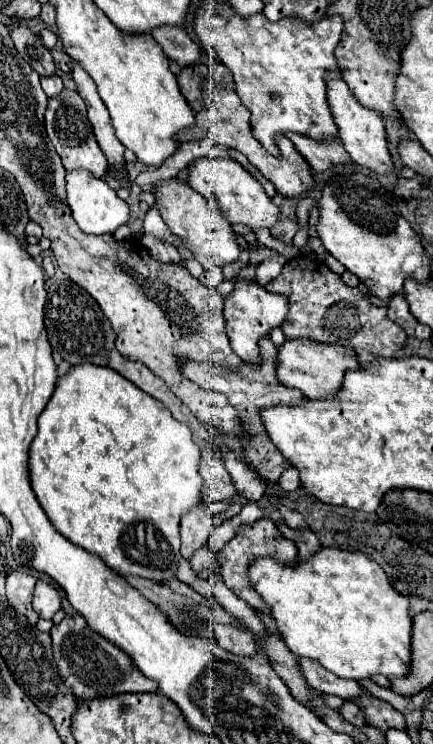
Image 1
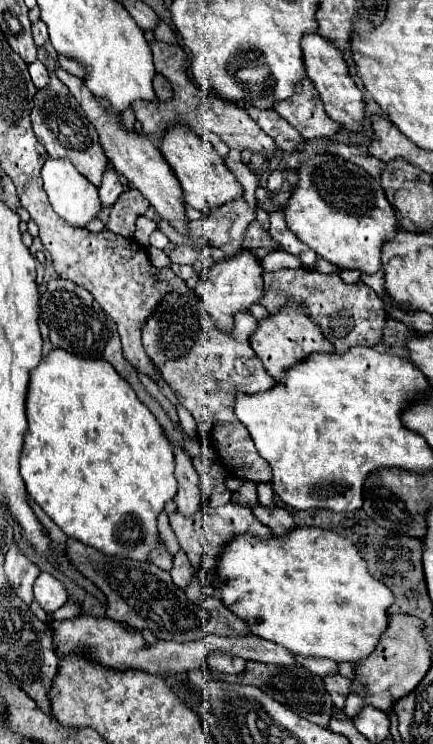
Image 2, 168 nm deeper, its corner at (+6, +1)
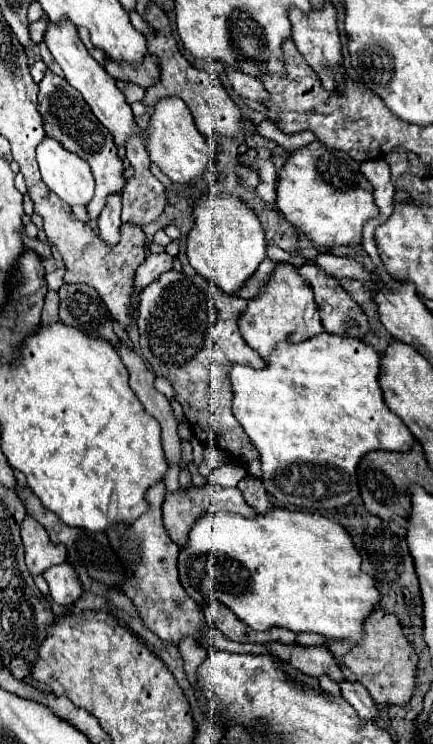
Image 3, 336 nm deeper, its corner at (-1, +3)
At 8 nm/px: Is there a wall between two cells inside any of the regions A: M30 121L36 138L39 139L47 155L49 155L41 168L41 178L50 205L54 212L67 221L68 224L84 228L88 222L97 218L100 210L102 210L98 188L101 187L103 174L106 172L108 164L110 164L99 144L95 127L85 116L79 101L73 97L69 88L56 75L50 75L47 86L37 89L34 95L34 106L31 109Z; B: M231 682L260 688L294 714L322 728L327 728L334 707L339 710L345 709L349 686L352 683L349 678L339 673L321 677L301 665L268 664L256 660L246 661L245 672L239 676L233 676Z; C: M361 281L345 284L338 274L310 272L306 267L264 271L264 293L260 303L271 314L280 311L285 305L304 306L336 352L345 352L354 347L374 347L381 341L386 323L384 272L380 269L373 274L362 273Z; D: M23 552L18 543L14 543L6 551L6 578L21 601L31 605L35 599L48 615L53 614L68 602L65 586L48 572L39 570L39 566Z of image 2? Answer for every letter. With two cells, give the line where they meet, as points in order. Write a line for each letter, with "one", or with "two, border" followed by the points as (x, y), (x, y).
A: two, border (49, 156), (66, 157), (97, 188)
B: two, border (322, 677), (323, 686), (330, 696), (333, 707)
C: two, border (362, 282), (371, 287), (382, 298)
D: two, border (41, 571), (33, 583), (34, 598)

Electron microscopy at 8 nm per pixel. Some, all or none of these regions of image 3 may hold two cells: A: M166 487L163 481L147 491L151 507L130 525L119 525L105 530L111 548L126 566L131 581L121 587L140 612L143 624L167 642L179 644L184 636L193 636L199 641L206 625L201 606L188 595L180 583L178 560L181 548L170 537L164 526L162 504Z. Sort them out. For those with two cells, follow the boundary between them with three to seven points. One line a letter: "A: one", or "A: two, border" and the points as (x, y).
A: one

